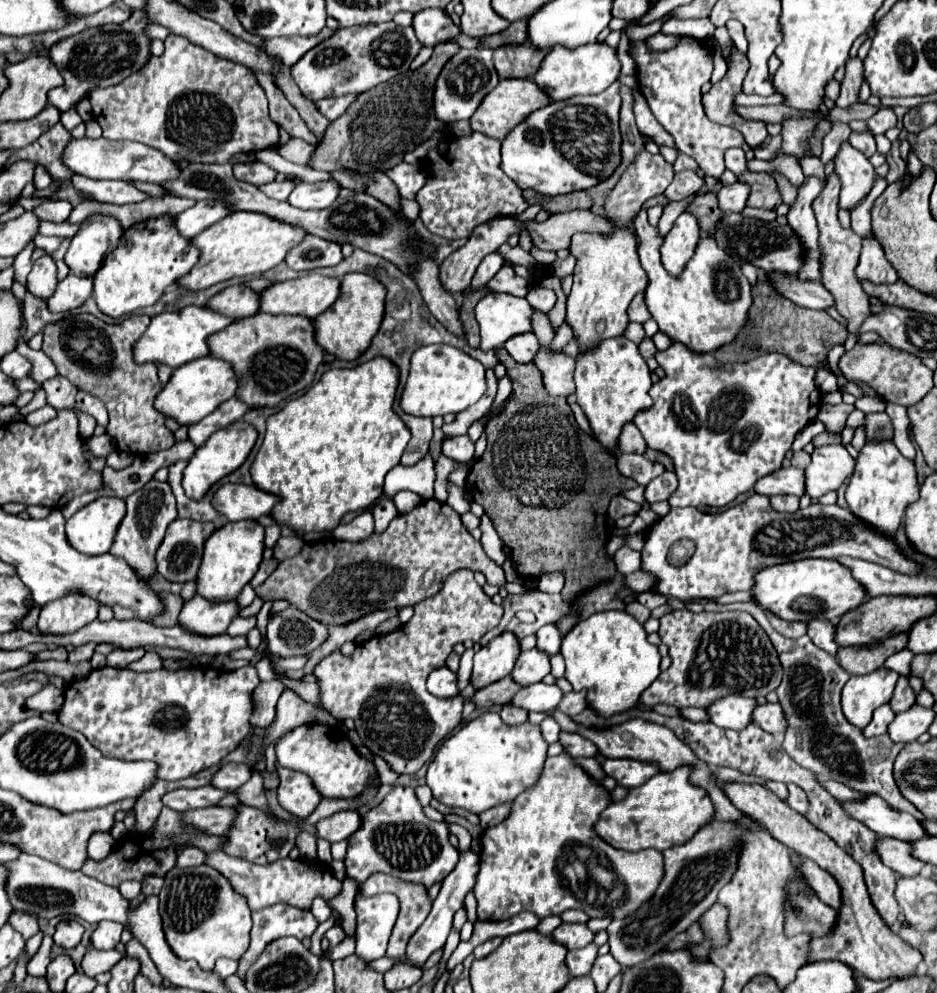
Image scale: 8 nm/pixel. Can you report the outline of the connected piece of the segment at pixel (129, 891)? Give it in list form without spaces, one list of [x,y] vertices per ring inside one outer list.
[[[125,881],[120,884],[119,891],[127,900],[137,897],[141,893],[142,884],[137,881]]]

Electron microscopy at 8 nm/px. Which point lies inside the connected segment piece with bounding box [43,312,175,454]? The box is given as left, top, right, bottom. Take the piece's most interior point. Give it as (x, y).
(94, 356)

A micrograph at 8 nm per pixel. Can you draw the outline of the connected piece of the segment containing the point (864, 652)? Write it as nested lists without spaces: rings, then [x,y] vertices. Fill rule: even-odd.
[[[897,634],[887,638],[881,644],[873,646],[851,646],[851,648],[839,648],[837,660],[843,670],[847,670],[851,676],[855,674],[869,674],[875,672],[885,664],[885,660],[903,650],[907,646],[907,634]]]

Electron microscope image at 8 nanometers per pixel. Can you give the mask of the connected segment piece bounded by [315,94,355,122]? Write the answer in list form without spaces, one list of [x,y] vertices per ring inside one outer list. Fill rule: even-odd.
[[[351,94],[351,96],[339,96],[339,98],[327,98],[327,100],[317,100],[315,106],[331,122],[331,120],[339,118],[347,110],[351,100],[355,100],[355,94]]]

